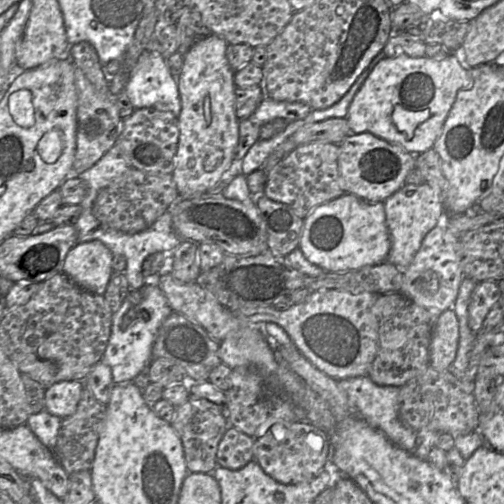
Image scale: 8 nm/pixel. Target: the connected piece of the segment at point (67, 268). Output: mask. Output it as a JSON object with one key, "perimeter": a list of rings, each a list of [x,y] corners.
{"perimeter":[[[98,240],[76,243],[65,257],[62,272],[81,288],[103,296],[113,273],[112,257]]]}

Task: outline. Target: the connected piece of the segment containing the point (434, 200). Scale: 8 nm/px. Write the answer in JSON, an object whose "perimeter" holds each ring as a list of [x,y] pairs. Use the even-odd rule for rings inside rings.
{"perimeter":[[[427,182],[419,185],[405,183],[383,203],[390,237],[386,261],[405,269],[413,260],[426,234],[438,224],[447,221],[447,211],[441,196]]]}

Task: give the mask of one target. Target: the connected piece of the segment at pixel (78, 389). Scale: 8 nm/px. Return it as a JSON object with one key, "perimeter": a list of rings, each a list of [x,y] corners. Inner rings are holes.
{"perimeter":[[[60,381],[45,390],[45,410],[65,419],[73,415],[81,398],[84,382]]]}

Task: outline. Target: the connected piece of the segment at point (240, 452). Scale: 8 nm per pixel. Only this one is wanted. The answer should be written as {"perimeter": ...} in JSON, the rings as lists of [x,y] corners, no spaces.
{"perimeter":[[[229,424],[229,428],[218,445],[216,454],[218,466],[230,470],[243,468],[254,460],[254,441],[254,438]]]}

